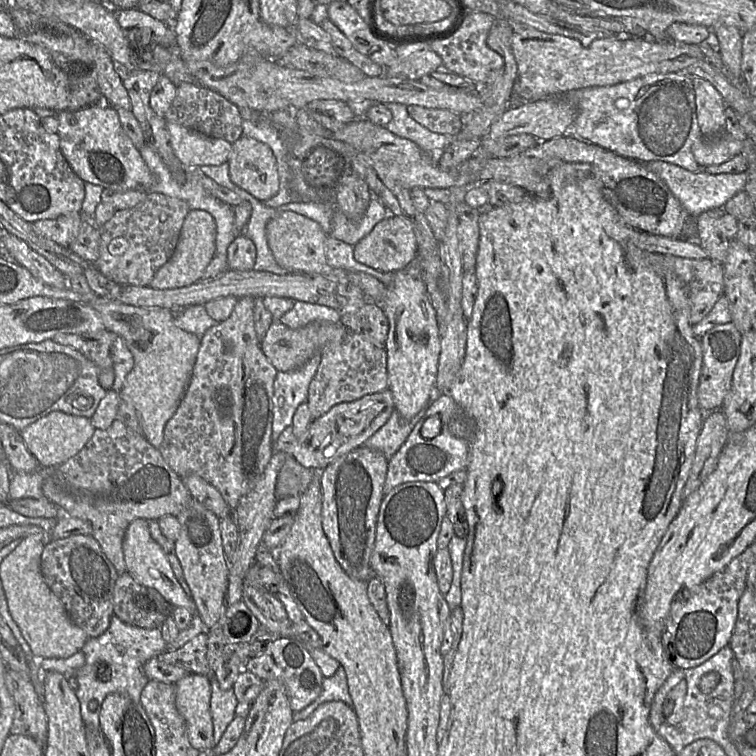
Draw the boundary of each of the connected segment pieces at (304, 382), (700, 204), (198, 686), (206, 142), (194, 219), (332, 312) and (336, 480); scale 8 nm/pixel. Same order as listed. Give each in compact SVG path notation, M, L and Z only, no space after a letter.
M318 353L300 368L292 371L278 371L274 380L273 441L283 430L292 425L297 408L307 399L309 384L319 363L320 354Z
M653 161L644 164L648 170L656 174L667 185L671 193L693 219L705 211L723 208L725 203L736 193L744 191L747 180L747 175L745 172L738 174L726 173L711 175L705 170L690 172L679 166L666 162Z
M189 672L175 683L176 707L183 716L191 744L199 751L210 751L214 747L214 727L210 710L212 682L206 675Z
M173 122L167 123L167 129L171 147L184 167L218 166L228 161L233 143L206 136Z
M190 210L183 222L176 248L170 259L151 280L153 289L172 289L199 282L205 268L215 254L216 223L211 214L203 210Z
M295 301L294 306L278 322L297 329L317 321L339 322L343 312L334 308L303 301Z
M360 446L327 465L319 475L323 531L346 574L363 582L372 577L370 558L376 540L387 467L388 459L381 452Z

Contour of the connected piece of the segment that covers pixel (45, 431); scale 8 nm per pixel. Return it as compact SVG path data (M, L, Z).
M53 411L27 426L22 438L29 452L43 467L55 467L76 455L91 439L95 428L90 418Z

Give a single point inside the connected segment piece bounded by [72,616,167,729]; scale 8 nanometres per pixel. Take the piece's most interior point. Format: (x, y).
(122, 650)

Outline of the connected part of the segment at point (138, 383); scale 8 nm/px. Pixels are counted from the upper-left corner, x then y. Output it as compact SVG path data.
M82 274L68 276L68 286L88 299L88 304L101 315L105 328L117 334L133 355L134 365L119 391L120 399L134 407L142 435L150 445L159 448L165 425L176 412L189 385L200 338L179 329L168 309L131 306L96 295Z

